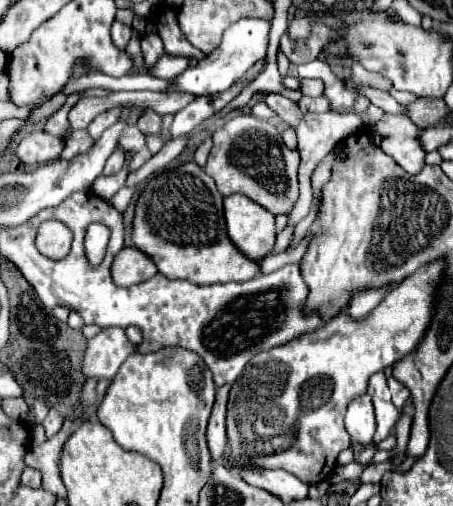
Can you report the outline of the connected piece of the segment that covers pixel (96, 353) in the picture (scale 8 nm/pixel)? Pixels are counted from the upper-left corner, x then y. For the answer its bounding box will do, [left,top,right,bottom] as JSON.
[82,328,138,380]

